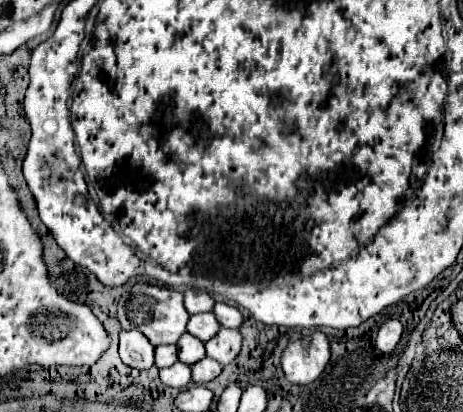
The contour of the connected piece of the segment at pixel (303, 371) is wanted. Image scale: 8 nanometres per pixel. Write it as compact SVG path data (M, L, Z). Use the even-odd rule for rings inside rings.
M324 332L290 342L282 354L282 370L292 384L310 384L326 368L330 360L330 344Z

